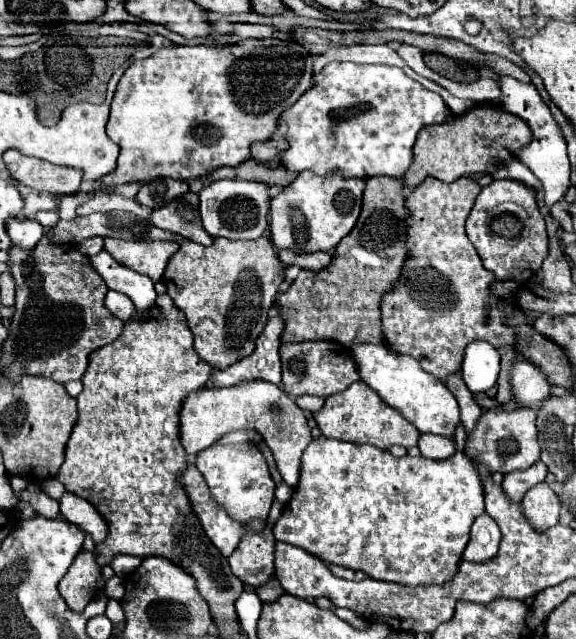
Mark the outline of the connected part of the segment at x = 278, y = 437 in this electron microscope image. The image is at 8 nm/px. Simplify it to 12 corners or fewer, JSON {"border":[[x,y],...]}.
{"border":[[278,385],[204,387],[182,403],[188,455],[256,429],[296,487],[312,441],[304,411]]}

